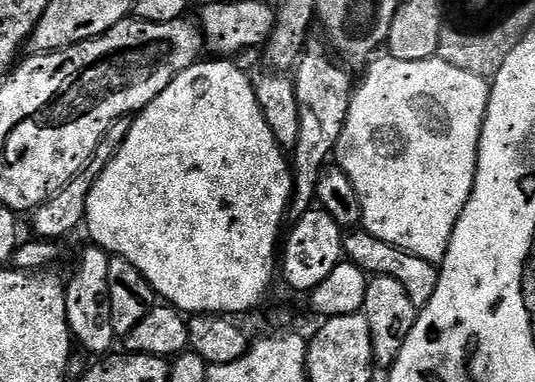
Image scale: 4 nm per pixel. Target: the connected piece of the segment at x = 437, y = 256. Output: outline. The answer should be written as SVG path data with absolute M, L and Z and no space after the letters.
M392 56L381 57L374 57L368 63L369 71L366 72L365 79L362 82L360 79L359 85L356 87L353 103L349 105L349 115L345 121L345 127L339 136L335 162L354 185L355 194L358 196L362 208L360 225L368 234L379 236L379 240L387 240L387 244L395 244L395 248L399 248L403 252L414 254L434 264L440 264L445 259L446 252L449 251L449 241L455 232L455 224L459 220L475 184L479 140L481 139L481 129L485 123L485 113L489 107L491 82L490 79L483 76L475 76L475 72L463 72L463 68L455 68L455 64L447 64L439 56L427 60L399 60Z

